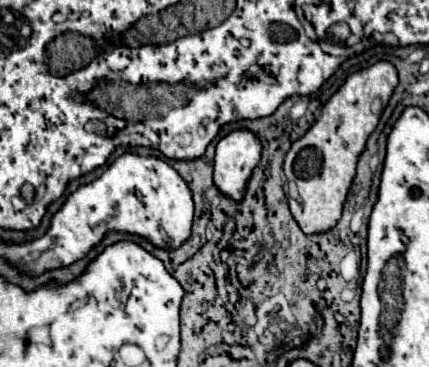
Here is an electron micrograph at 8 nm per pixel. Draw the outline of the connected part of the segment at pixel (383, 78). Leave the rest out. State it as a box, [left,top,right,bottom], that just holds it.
[283,61,397,233]

